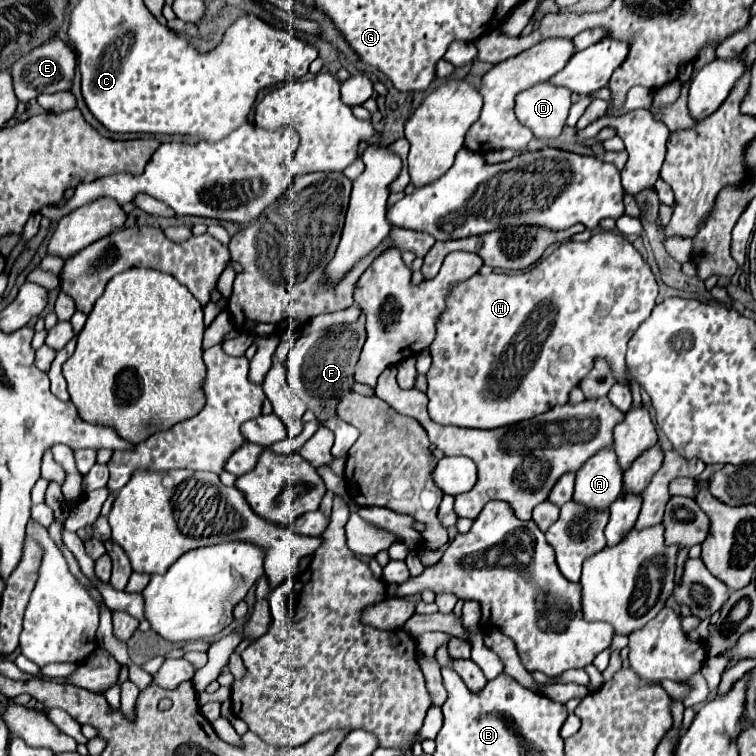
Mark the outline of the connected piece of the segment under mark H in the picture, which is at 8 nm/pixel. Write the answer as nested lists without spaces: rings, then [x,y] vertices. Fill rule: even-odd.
[[[598,231],[584,243],[566,241],[550,257],[546,257],[544,261],[536,263],[532,269],[522,271],[522,273],[490,273],[486,277],[474,275],[474,277],[466,279],[464,283],[454,287],[454,291],[446,303],[446,311],[442,313],[442,317],[438,321],[436,339],[430,345],[432,367],[426,375],[428,377],[428,399],[430,399],[428,413],[430,413],[430,417],[440,425],[456,425],[456,427],[472,427],[472,429],[496,429],[496,427],[516,425],[520,421],[542,415],[556,405],[566,405],[570,389],[580,385],[580,381],[592,371],[594,361],[598,357],[606,357],[616,381],[630,387],[630,381],[626,377],[626,371],[628,371],[626,347],[628,347],[628,341],[634,335],[634,331],[640,327],[640,323],[648,319],[650,311],[656,305],[656,297],[658,297],[658,283],[654,279],[650,265],[644,261],[644,257],[634,249],[634,245],[628,239],[624,239],[622,235],[612,233],[612,231]]]

